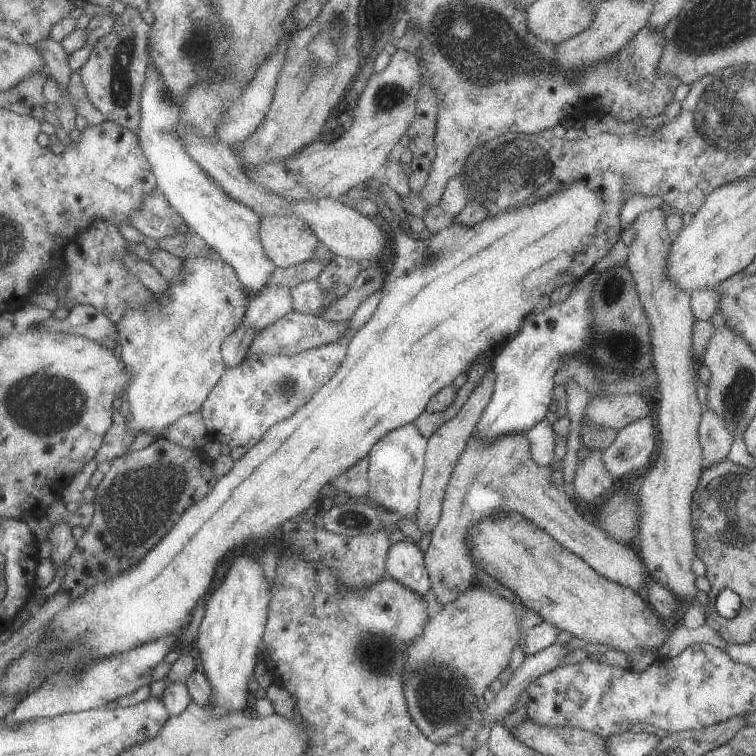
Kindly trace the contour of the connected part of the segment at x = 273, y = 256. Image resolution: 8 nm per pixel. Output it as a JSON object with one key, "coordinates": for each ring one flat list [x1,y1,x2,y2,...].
{"coordinates":[[290,214,261,217,259,238,264,255,276,267,287,271,293,265,312,259,319,242,316,234,313,234,310,226,302,218]]}

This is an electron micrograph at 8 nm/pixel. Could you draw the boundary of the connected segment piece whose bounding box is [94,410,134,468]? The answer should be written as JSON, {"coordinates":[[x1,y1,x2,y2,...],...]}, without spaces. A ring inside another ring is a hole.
{"coordinates":[[112,410,112,426,103,435,102,445,96,450,94,460,104,467,115,457,128,452,128,446,134,441,134,434,126,429,126,419,119,411]]}

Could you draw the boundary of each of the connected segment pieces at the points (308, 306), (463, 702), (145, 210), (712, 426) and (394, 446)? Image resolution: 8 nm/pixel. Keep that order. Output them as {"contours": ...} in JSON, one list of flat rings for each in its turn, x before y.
{"contours":[[[315,279,296,283,289,290,293,311,306,315,317,316,320,311,325,310,333,302]],[[427,663,411,671,410,675,404,676,402,689,413,724,435,744,447,743,458,737,470,725,471,709,482,704,481,698,477,698,464,682,463,676,441,663]],[[157,186,139,201,134,211,130,212,127,223,142,237,147,236,155,241,177,233,185,236,190,233,188,226,173,210]],[[703,408,697,432,702,448,702,458,707,461,703,468,721,462,721,459,729,452,729,446,733,441,730,432,725,428,723,418]],[[414,423,394,428,377,439,367,454,368,500,373,500,383,509,413,519,420,497,420,484,424,469,425,436,421,436]]]}

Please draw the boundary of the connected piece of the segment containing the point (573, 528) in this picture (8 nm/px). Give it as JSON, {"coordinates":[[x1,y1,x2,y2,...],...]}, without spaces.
{"coordinates":[[526,433,499,435,490,443,480,443,473,435,467,437,448,478,441,514,424,553,430,589,442,606,476,583,476,568,471,562,464,536,474,522,495,511,521,514,551,535,563,548,584,560,597,574,643,595,645,584,648,581,652,583,643,561,629,546,616,543,597,524,585,521,562,487,552,481,554,472,551,465,539,466,532,459]]}

